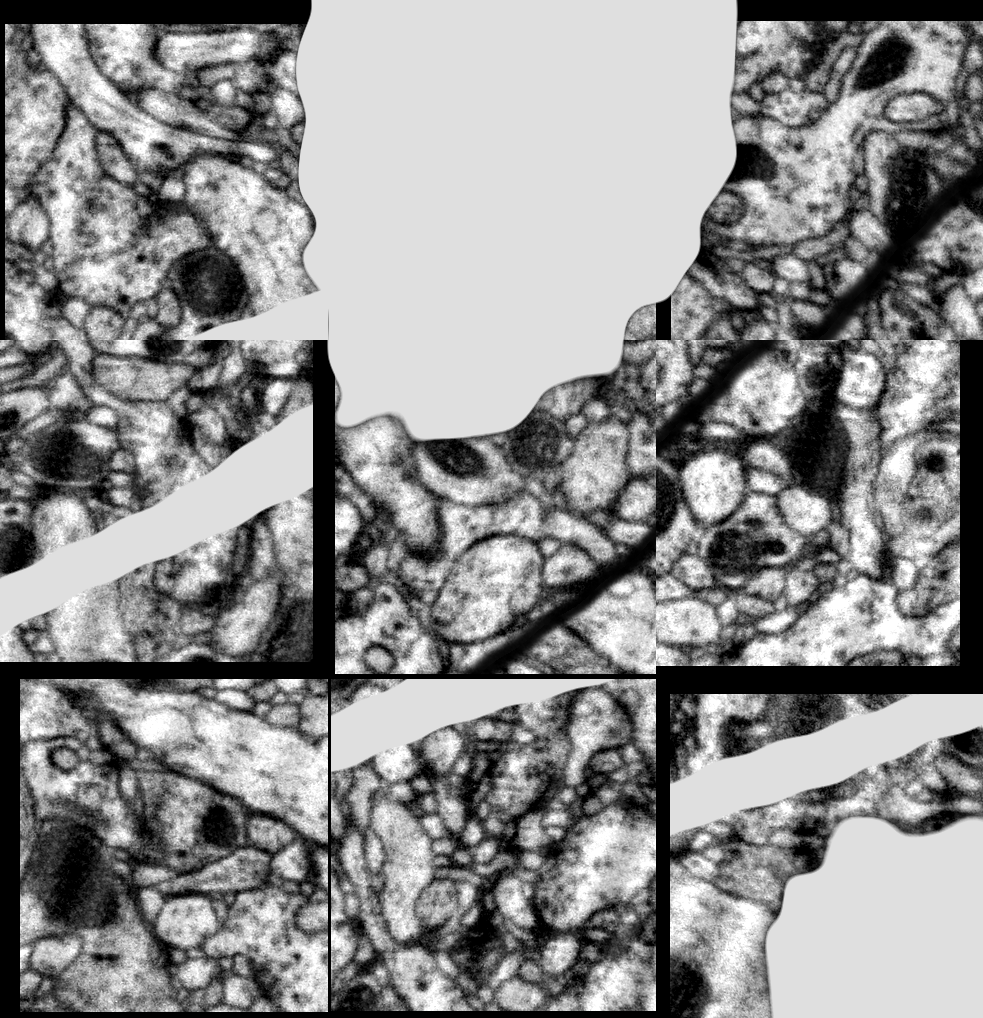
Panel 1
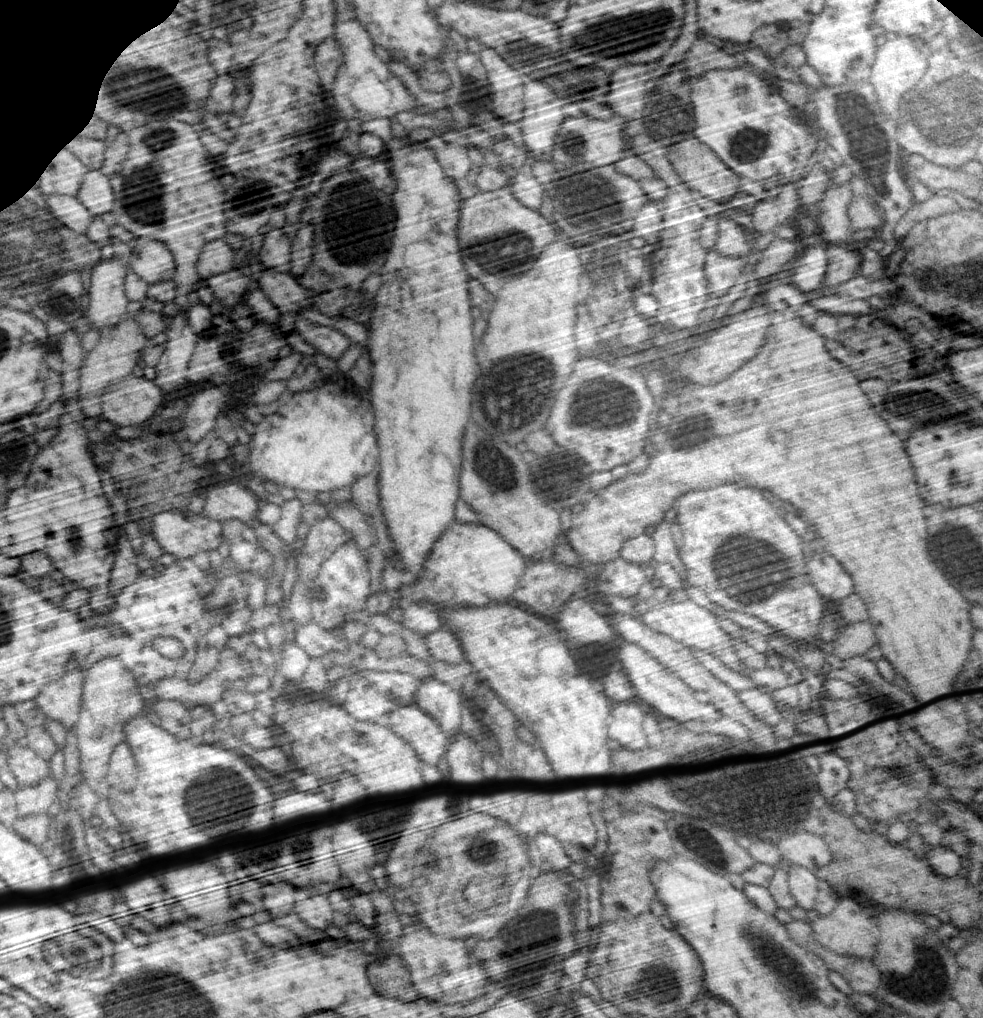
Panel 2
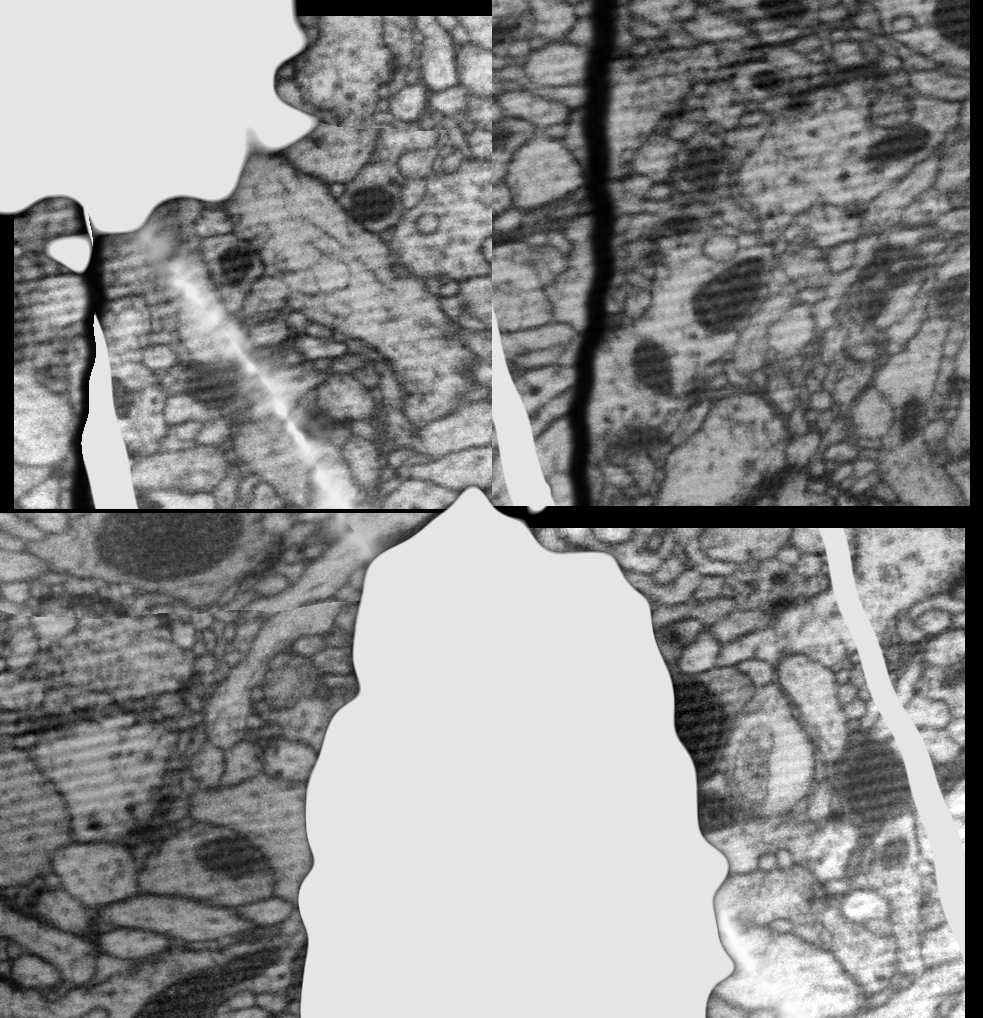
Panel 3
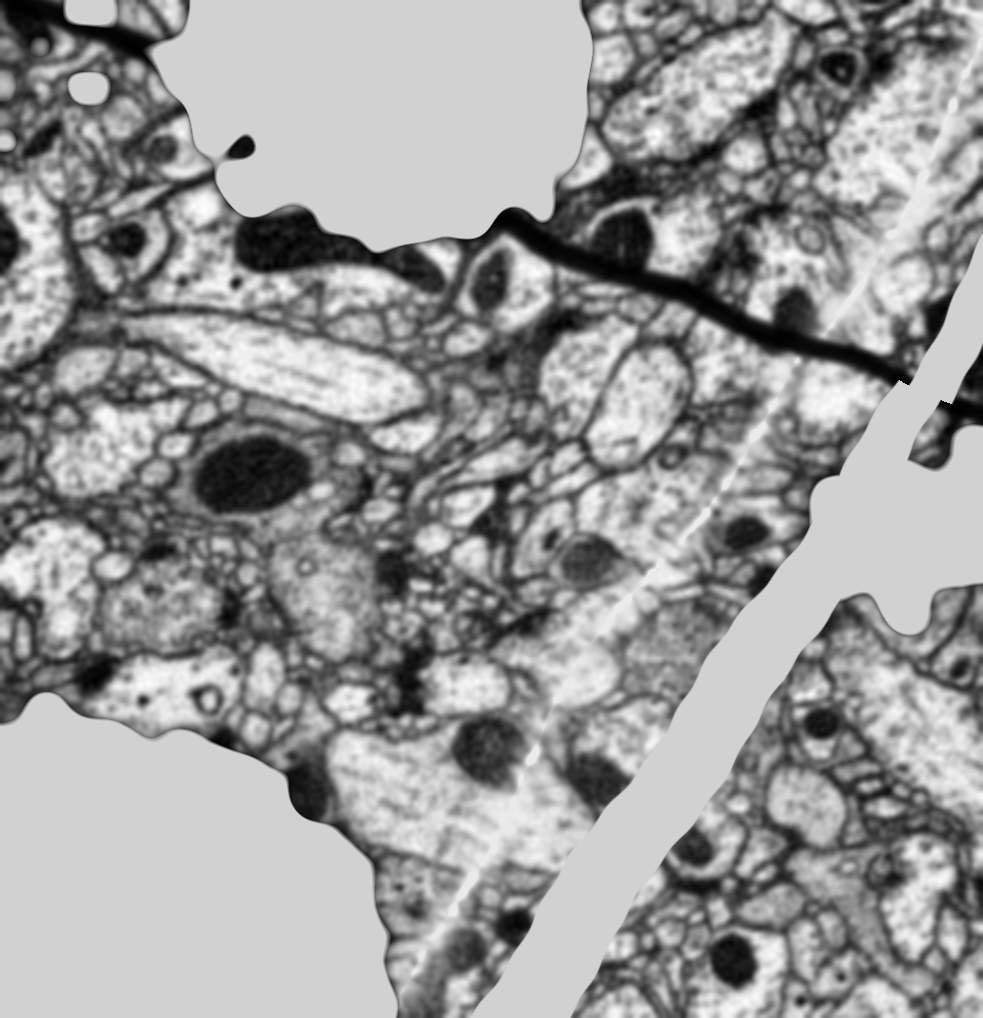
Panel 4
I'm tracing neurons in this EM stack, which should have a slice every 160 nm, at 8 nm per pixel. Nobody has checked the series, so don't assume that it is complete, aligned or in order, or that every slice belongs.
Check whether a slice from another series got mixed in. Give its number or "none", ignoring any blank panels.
none

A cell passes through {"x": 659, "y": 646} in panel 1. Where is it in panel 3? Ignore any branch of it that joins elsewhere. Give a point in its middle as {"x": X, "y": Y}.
{"x": 554, "y": 16}

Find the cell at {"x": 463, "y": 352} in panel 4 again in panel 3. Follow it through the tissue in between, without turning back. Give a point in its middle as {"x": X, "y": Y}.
{"x": 858, "y": 907}

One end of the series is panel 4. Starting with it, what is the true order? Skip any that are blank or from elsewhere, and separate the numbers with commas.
4, 3, 1, 2

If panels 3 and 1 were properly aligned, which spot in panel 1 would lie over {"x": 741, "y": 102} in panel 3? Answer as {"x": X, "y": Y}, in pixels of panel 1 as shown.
{"x": 857, "y": 256}

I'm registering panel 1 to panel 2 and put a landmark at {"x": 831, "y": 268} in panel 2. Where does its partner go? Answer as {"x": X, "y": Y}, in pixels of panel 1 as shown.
{"x": 302, "y": 396}

